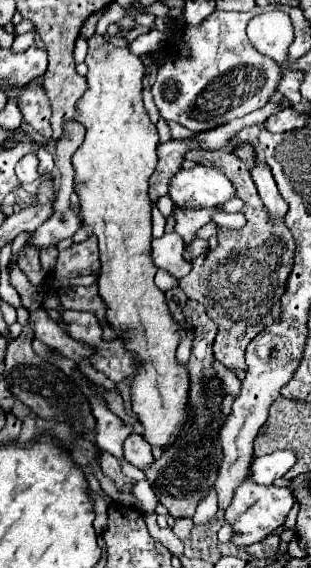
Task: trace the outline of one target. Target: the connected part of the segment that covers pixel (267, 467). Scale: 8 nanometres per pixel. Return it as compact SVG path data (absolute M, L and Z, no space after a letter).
M277 450L269 456L253 458L251 462L251 480L255 484L273 484L295 464L295 456L289 450Z

